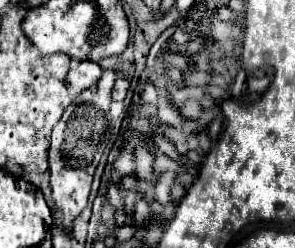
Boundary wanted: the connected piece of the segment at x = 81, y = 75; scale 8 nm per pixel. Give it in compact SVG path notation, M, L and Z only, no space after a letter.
M87 60L87 62L79 62L77 66L73 66L69 70L69 76L67 76L67 88L69 88L69 94L71 96L77 96L81 94L83 90L95 86L101 78L103 70L97 62L93 60Z

